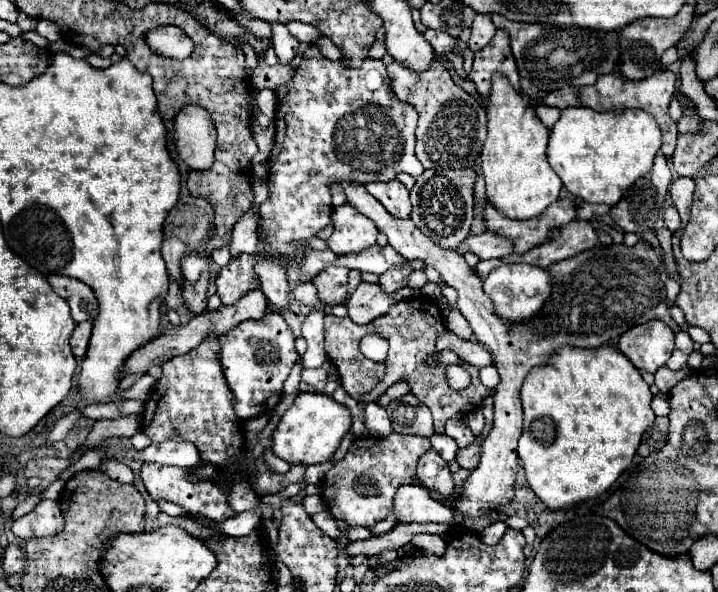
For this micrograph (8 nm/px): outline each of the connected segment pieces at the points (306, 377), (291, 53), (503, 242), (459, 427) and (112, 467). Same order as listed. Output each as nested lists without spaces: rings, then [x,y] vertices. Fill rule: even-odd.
[[[317,368],[317,370],[303,370],[301,380],[307,382],[307,384],[311,384],[311,386],[315,386],[317,392],[323,392],[325,382],[327,382],[327,372],[321,370],[321,368]]]
[[[271,22],[271,30],[273,30],[273,48],[275,54],[279,58],[281,64],[291,64],[291,60],[297,56],[301,42],[289,34],[287,24],[279,24],[279,22]]]
[[[483,232],[479,236],[467,236],[463,240],[463,244],[459,246],[459,254],[463,252],[473,252],[477,254],[481,260],[485,258],[505,258],[507,254],[513,252],[513,240],[505,238],[497,232]]]
[[[455,416],[455,418],[449,418],[447,424],[445,424],[445,434],[449,434],[457,444],[459,448],[463,446],[469,446],[473,442],[473,432],[469,430],[467,422],[461,418],[461,416]]]
[[[107,458],[107,460],[101,462],[99,468],[101,468],[105,474],[109,474],[111,478],[117,478],[117,480],[123,482],[123,484],[131,484],[131,482],[133,482],[133,470],[131,470],[127,464],[119,462],[119,460]]]

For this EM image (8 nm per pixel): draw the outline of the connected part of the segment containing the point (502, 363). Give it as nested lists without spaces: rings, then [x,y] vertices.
[[[341,182],[341,186],[345,190],[347,202],[377,224],[379,232],[383,232],[389,238],[389,246],[393,246],[395,252],[399,252],[405,260],[419,260],[425,266],[435,268],[441,274],[441,278],[457,290],[459,312],[469,320],[477,340],[491,350],[493,364],[499,370],[501,382],[495,386],[493,428],[483,442],[479,466],[465,480],[463,484],[465,490],[457,500],[457,504],[453,506],[457,524],[463,522],[465,514],[481,516],[485,510],[493,510],[499,504],[507,504],[513,498],[513,488],[519,470],[517,440],[521,436],[521,424],[523,424],[519,390],[527,374],[535,366],[545,366],[549,358],[563,346],[599,348],[609,340],[617,340],[631,326],[643,324],[653,318],[663,320],[673,332],[681,330],[681,326],[671,318],[667,306],[665,282],[671,276],[665,270],[663,256],[657,254],[657,250],[645,238],[641,238],[633,248],[629,248],[631,260],[615,260],[611,252],[587,250],[573,258],[565,258],[561,262],[551,264],[549,268],[553,278],[551,300],[527,324],[509,324],[507,320],[501,320],[493,312],[491,300],[483,294],[481,278],[477,276],[475,268],[471,268],[463,260],[463,256],[459,256],[453,250],[441,250],[439,246],[435,246],[435,242],[431,242],[431,238],[421,234],[421,230],[415,228],[411,220],[397,220],[391,214],[387,214],[383,204],[371,198],[371,194],[363,184]]]

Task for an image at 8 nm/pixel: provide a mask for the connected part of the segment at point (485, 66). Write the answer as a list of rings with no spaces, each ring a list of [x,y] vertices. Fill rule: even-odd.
[[[497,30],[493,40],[485,48],[475,52],[475,58],[473,58],[473,70],[469,72],[469,78],[475,82],[477,92],[483,98],[489,98],[491,82],[493,82],[491,78],[495,74],[505,76],[515,90],[521,90],[519,70],[515,66],[515,58],[511,54],[509,38],[505,30]]]

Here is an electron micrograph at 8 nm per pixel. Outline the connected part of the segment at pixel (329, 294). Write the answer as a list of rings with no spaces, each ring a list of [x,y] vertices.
[[[329,266],[313,278],[323,302],[327,302],[327,304],[343,302],[345,290],[347,290],[347,274],[349,274],[349,268]]]

